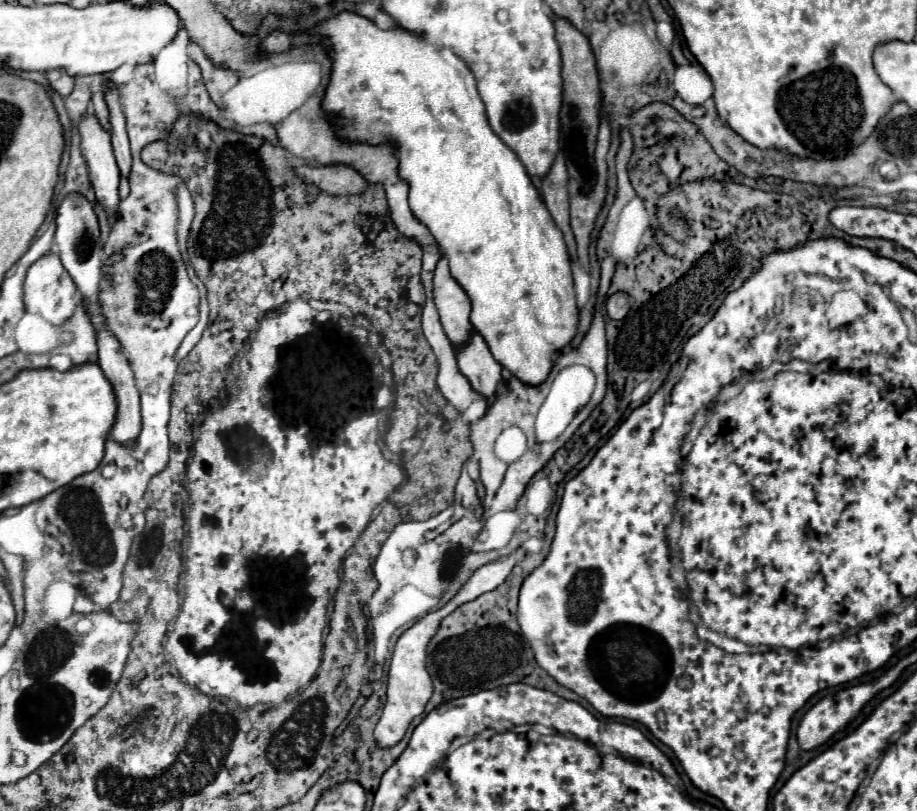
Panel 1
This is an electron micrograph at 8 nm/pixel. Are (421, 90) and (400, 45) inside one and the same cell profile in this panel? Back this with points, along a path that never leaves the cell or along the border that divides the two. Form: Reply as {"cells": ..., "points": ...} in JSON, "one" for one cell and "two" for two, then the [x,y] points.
{"cells":"one","points":[[422,90]]}

